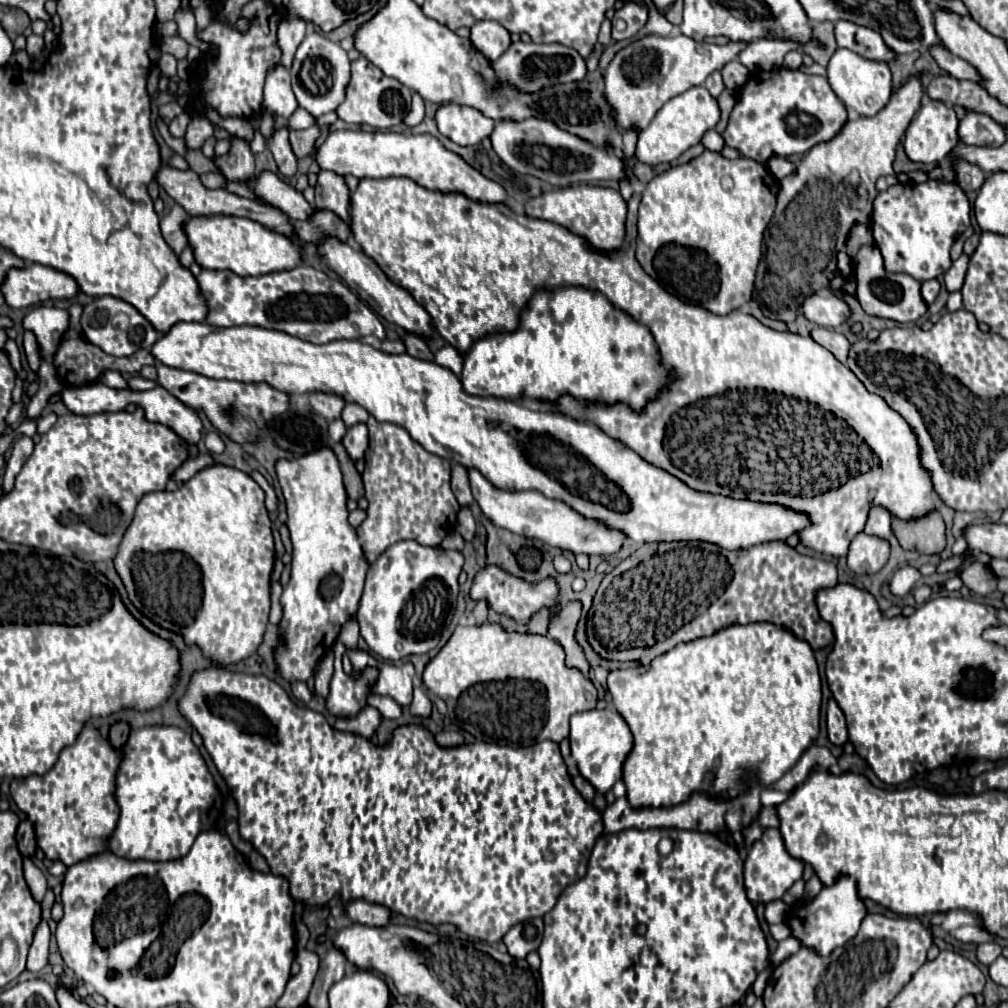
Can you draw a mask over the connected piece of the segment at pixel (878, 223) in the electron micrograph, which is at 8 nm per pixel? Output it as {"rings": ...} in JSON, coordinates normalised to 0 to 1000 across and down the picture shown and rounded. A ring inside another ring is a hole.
{"rings":[[[921,178],[919,182],[891,182],[871,191],[867,197],[867,239],[877,255],[877,267],[883,271],[901,271],[911,279],[933,275],[942,267],[942,245],[962,223],[962,201],[948,182]]]}

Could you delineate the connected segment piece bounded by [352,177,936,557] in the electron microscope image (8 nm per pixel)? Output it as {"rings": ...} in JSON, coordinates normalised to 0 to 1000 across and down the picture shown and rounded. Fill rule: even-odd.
{"rings":[[[383,176],[383,178],[357,178],[355,188],[349,193],[349,231],[361,251],[369,255],[375,265],[383,271],[383,275],[403,287],[429,314],[431,326],[456,350],[462,350],[474,336],[496,330],[496,328],[510,328],[514,324],[516,307],[524,301],[528,291],[532,287],[548,287],[556,283],[575,283],[583,287],[595,287],[613,307],[625,311],[633,320],[645,324],[653,346],[657,350],[657,358],[665,364],[669,364],[669,370],[673,376],[661,386],[657,396],[647,398],[641,402],[637,410],[627,408],[623,402],[589,402],[571,398],[565,392],[558,392],[554,396],[554,406],[565,414],[571,416],[585,416],[589,418],[601,432],[617,438],[627,447],[631,447],[639,457],[667,469],[669,473],[677,475],[681,481],[685,481],[690,487],[704,487],[704,489],[716,489],[730,495],[746,495],[756,499],[776,499],[788,507],[798,507],[806,521],[794,529],[794,537],[800,543],[806,543],[808,547],[825,551],[825,553],[839,553],[841,541],[845,535],[857,526],[859,513],[865,501],[875,501],[879,505],[925,505],[927,501],[927,487],[923,471],[913,461],[913,449],[909,432],[901,424],[901,420],[879,402],[879,398],[871,392],[865,392],[859,388],[859,384],[849,376],[849,372],[837,364],[833,358],[827,356],[827,352],[812,342],[806,334],[794,334],[788,330],[774,330],[760,322],[756,322],[750,314],[726,309],[718,314],[702,311],[698,305],[692,303],[681,303],[673,295],[665,293],[661,287],[657,287],[629,255],[631,245],[631,217],[633,217],[633,203],[635,193],[627,193],[623,199],[623,219],[621,219],[621,237],[619,243],[607,251],[597,251],[587,245],[583,245],[583,239],[575,233],[565,231],[558,223],[528,217],[522,213],[512,213],[508,207],[504,207],[498,201],[492,203],[478,203],[472,199],[462,197],[454,191],[435,191],[425,189],[417,186],[413,180],[403,176]],[[722,386],[760,386],[770,388],[778,392],[786,392],[798,398],[806,398],[813,402],[815,406],[821,406],[829,410],[829,414],[841,418],[857,438],[861,438],[863,445],[873,453],[871,465],[861,465],[861,469],[855,469],[853,473],[839,477],[833,481],[833,485],[825,485],[825,489],[813,489],[813,493],[782,493],[782,489],[750,489],[750,485],[736,487],[718,483],[706,477],[698,477],[694,473],[683,471],[681,467],[673,465],[663,449],[659,447],[657,436],[659,436],[659,422],[665,418],[665,414],[681,404],[687,402],[698,394],[706,394],[712,390],[718,390]]]}

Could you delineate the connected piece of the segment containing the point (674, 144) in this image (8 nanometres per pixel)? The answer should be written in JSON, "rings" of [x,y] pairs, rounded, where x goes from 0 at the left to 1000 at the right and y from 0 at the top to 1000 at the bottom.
{"rings":[[[692,84],[687,86],[665,100],[657,104],[657,108],[651,112],[647,122],[635,130],[633,142],[631,142],[631,158],[643,164],[653,164],[653,162],[663,162],[673,158],[683,146],[694,142],[696,134],[706,128],[714,118],[714,108],[710,98],[700,90],[700,86]]]}

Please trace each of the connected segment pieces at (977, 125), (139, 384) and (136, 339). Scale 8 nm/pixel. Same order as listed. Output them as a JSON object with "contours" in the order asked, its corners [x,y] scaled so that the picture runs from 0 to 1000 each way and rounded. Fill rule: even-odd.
{"contours":[[[[960,112],[952,118],[950,136],[958,144],[984,144],[990,146],[998,140],[996,126],[984,120],[984,116],[976,116],[976,112]]],[[[137,372],[137,374],[127,376],[127,382],[133,388],[147,388],[147,386],[153,386],[155,384],[155,378],[149,378],[149,376],[143,376],[143,374]]],[[[95,295],[91,301],[87,301],[83,305],[83,311],[81,311],[81,326],[83,326],[83,332],[89,340],[97,342],[103,350],[107,352],[115,352],[115,354],[121,354],[121,352],[131,352],[133,348],[137,346],[149,346],[151,340],[159,334],[159,330],[151,324],[151,320],[139,313],[139,309],[135,305],[131,305],[129,301],[117,297],[117,295]],[[115,313],[125,313],[127,314],[127,326],[117,326],[111,322],[111,314]]]]}

